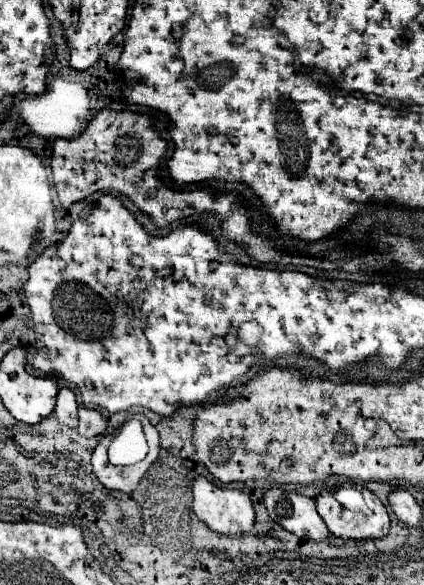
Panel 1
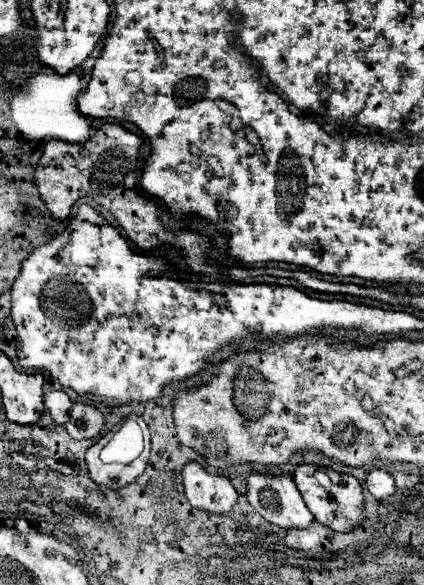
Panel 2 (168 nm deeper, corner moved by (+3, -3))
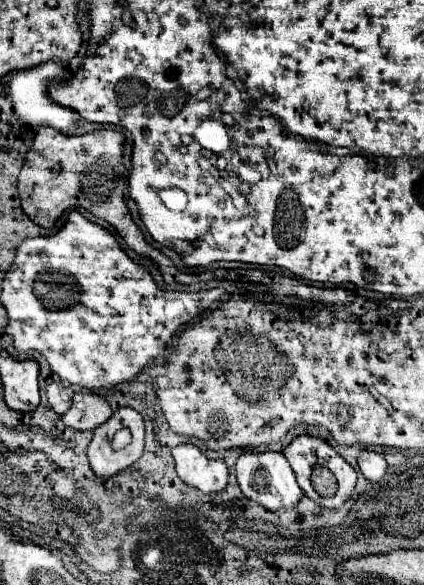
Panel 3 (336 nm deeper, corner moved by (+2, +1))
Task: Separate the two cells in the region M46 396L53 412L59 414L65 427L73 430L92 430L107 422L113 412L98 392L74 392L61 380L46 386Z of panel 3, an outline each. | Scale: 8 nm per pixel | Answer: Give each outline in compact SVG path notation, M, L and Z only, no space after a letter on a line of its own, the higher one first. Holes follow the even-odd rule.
M61 380L52 382L46 386L46 396L53 412L62 417L63 414L70 409L72 398L74 396L73 388L64 386Z
M76 392L72 398L72 405L70 409L67 410L61 417L62 423L65 427L70 427L73 430L92 430L107 422L107 420L112 416L113 412L108 405L105 398L100 397L98 392Z

